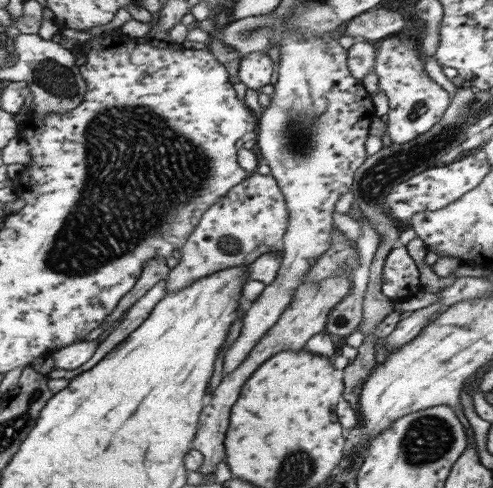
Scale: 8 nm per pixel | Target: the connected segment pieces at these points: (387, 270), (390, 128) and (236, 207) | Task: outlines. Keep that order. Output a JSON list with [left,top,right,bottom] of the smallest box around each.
[[380,246,419,302],[372,36,449,145],[167,171,289,294]]

